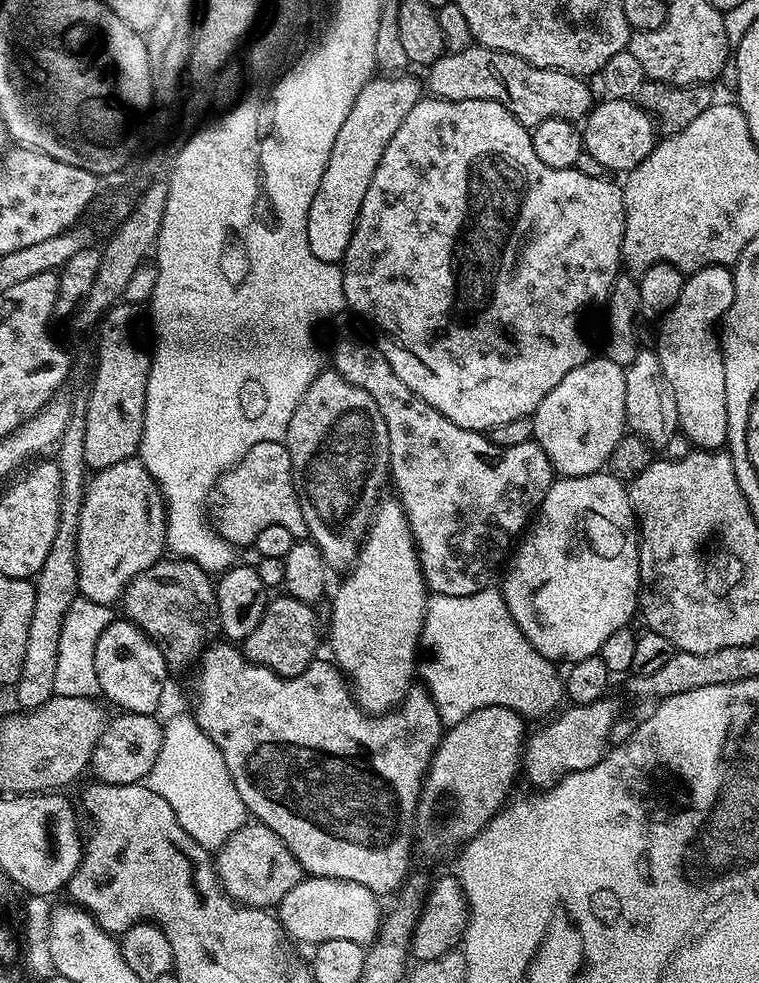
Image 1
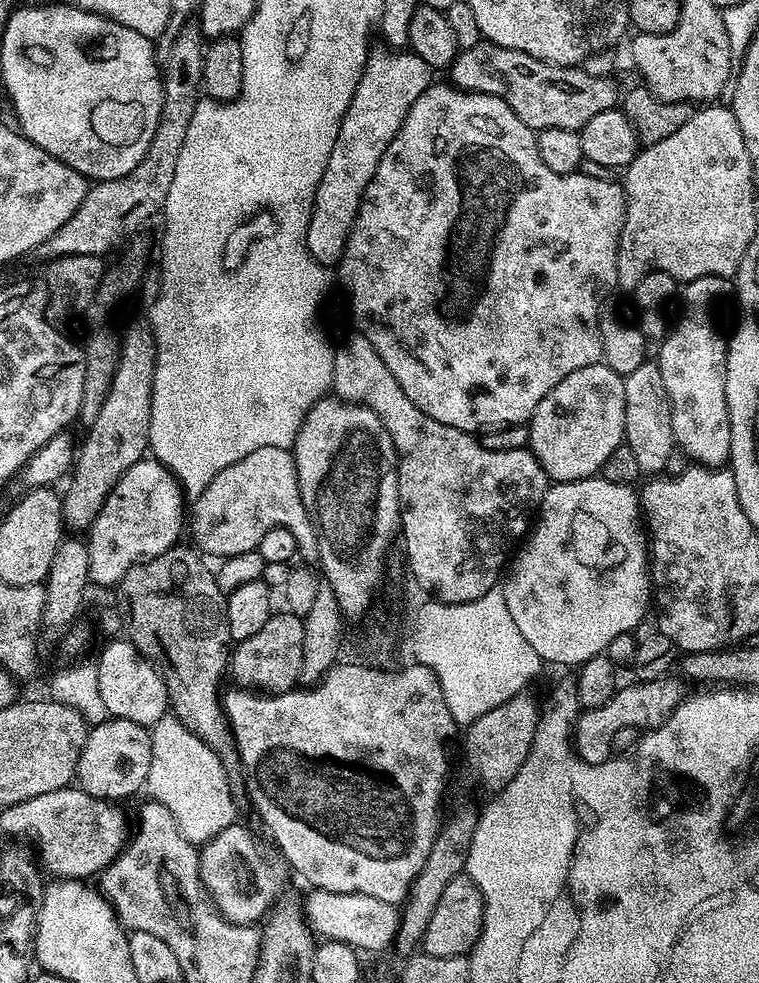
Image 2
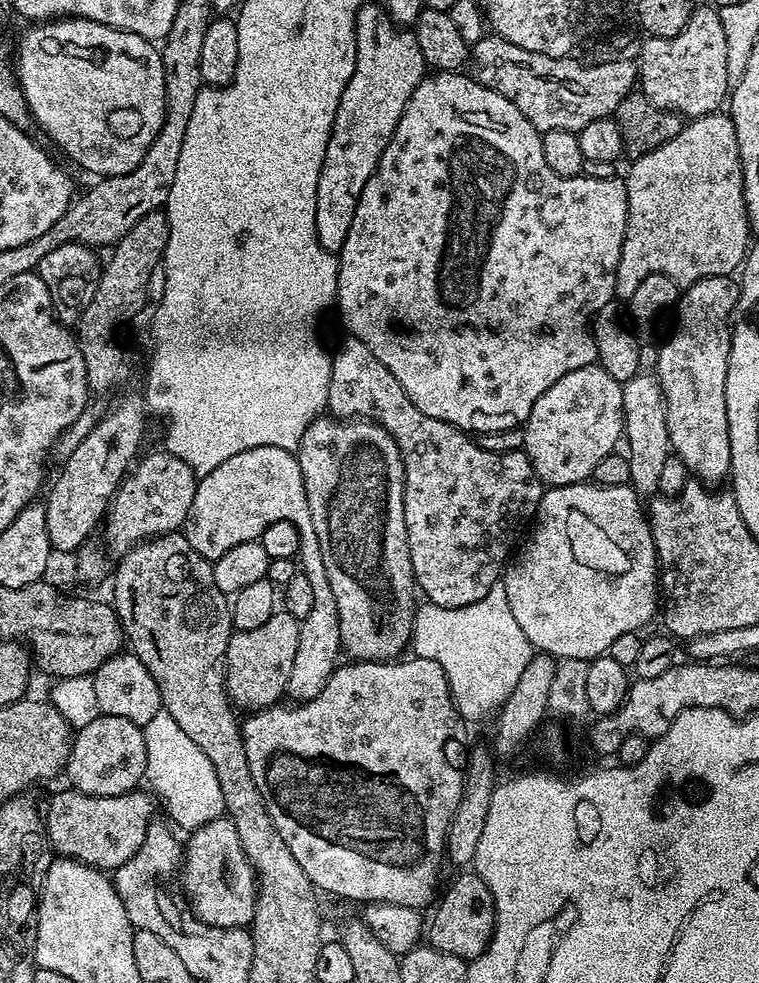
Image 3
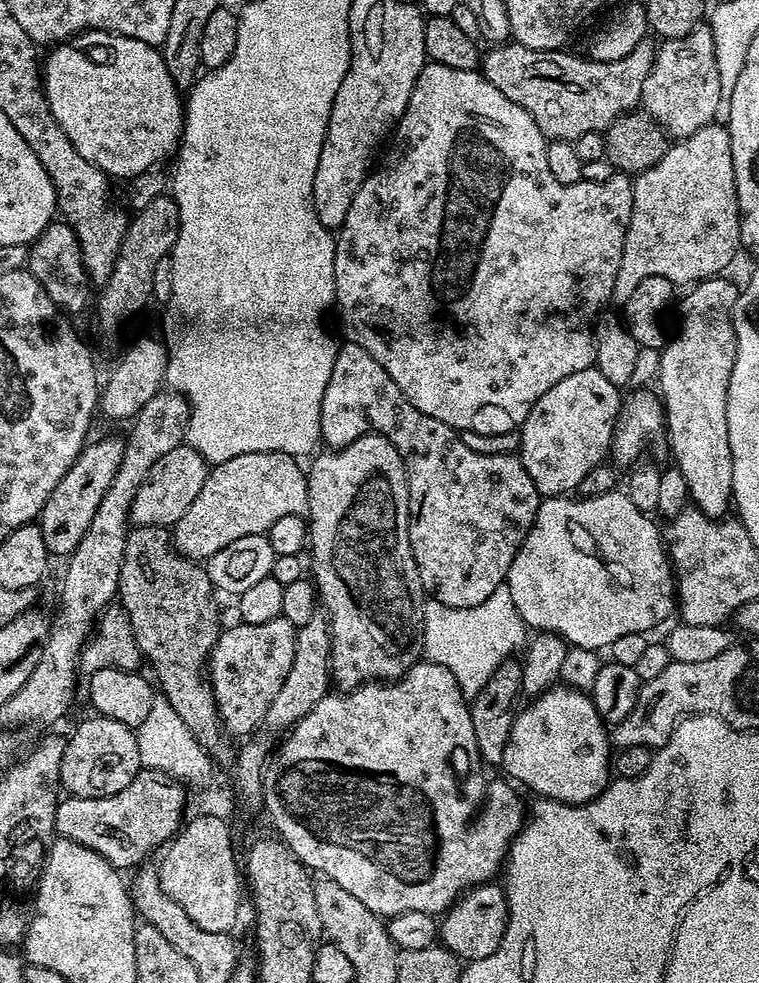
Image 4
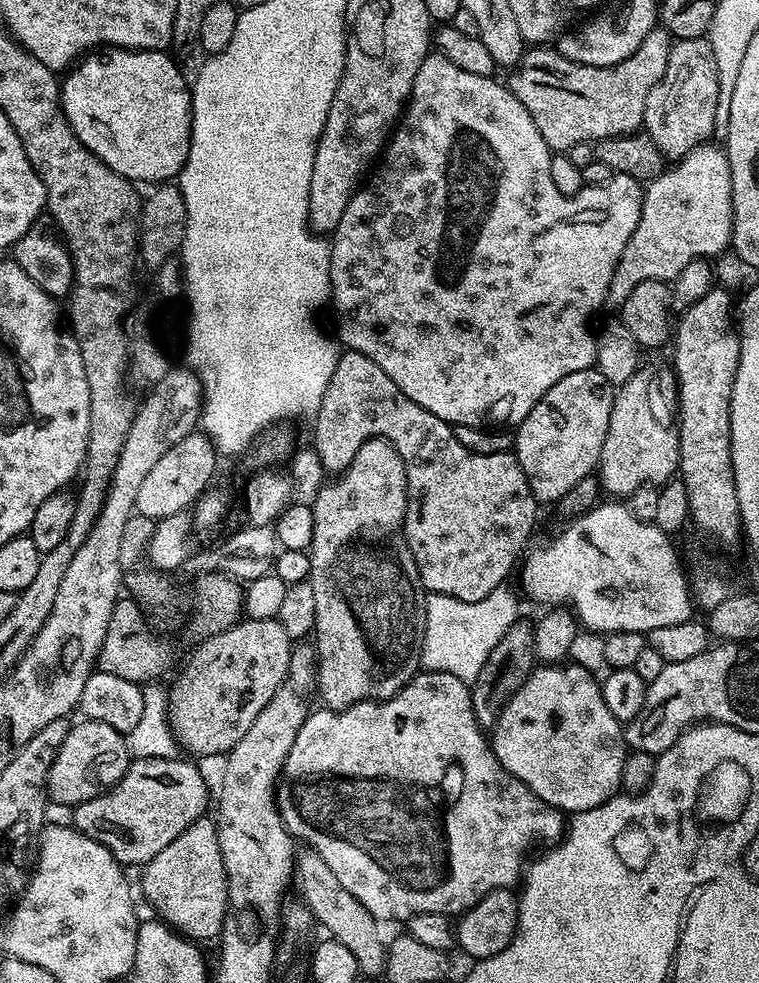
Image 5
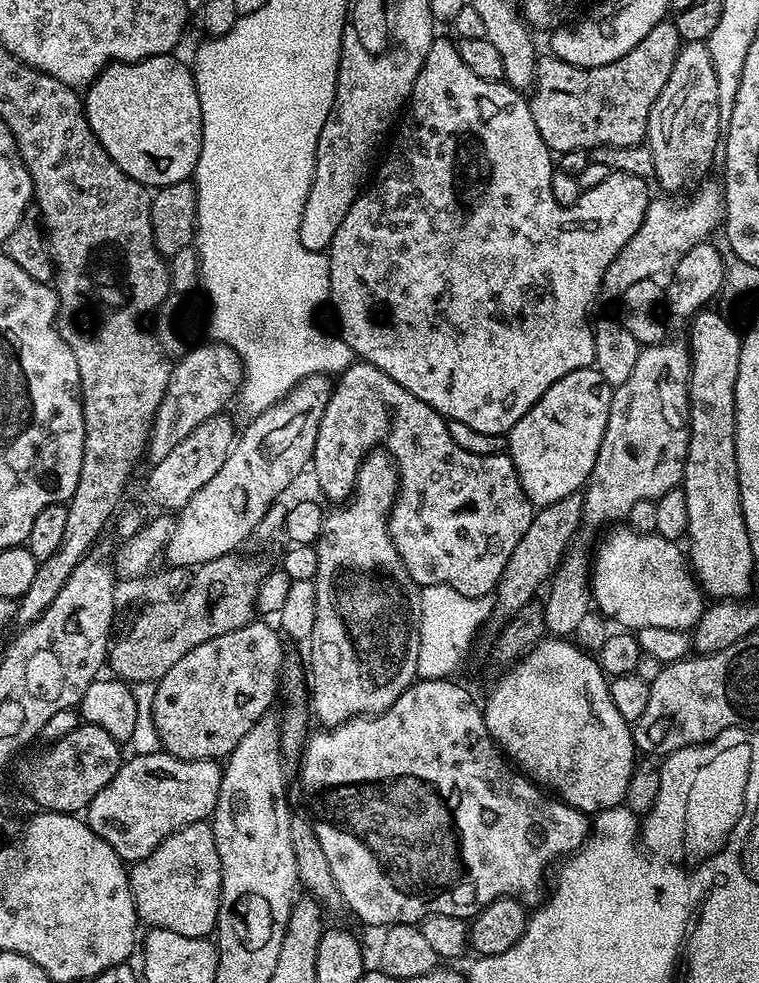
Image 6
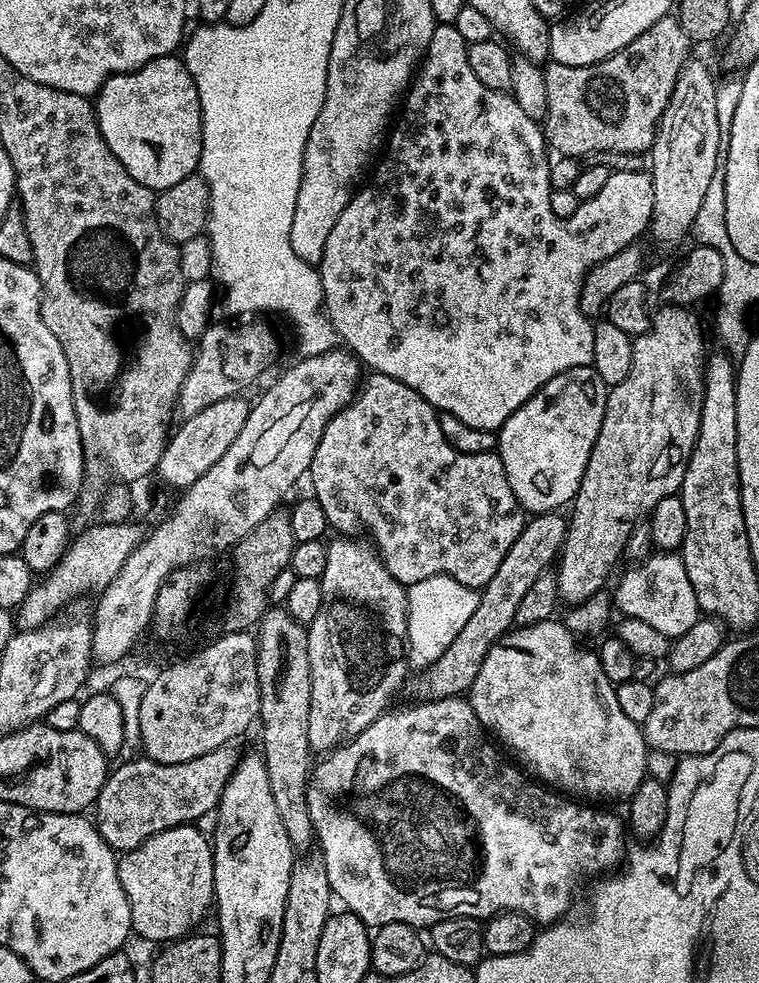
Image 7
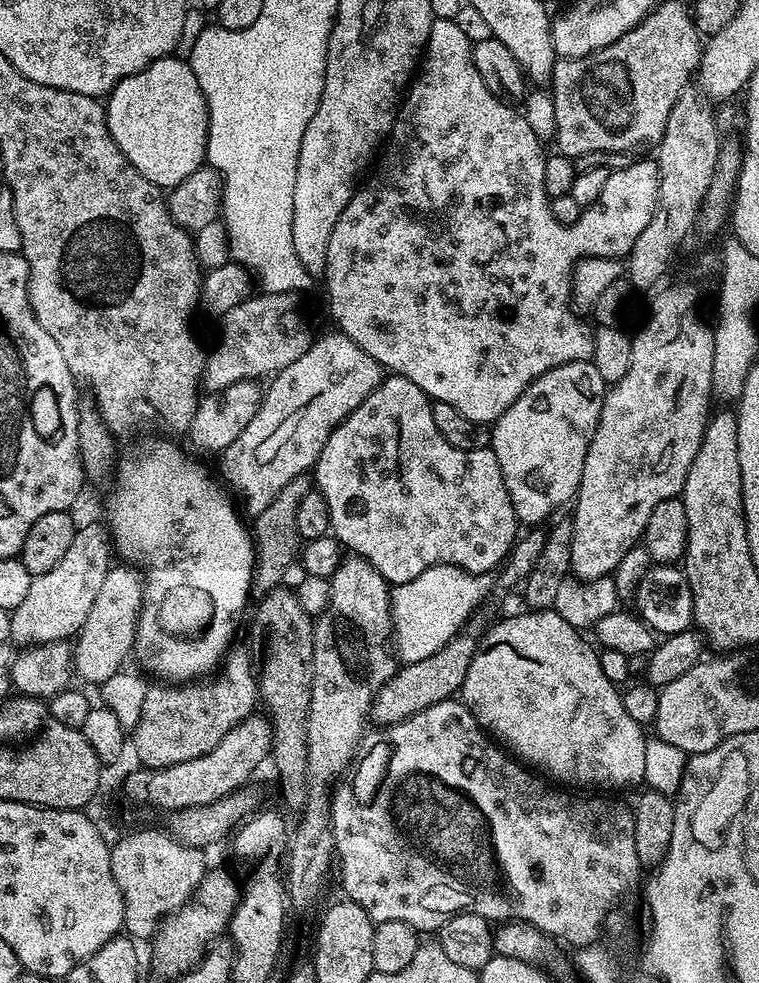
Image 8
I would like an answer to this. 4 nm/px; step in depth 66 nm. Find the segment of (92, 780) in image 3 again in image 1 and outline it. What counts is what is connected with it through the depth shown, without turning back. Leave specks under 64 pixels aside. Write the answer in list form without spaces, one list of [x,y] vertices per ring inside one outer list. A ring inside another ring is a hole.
[[[120,714],[117,720],[107,725],[94,746],[90,772],[101,784],[138,784],[147,781],[152,772],[154,762],[158,758],[158,750],[162,748],[162,734],[164,729],[161,721],[155,715],[146,714]]]

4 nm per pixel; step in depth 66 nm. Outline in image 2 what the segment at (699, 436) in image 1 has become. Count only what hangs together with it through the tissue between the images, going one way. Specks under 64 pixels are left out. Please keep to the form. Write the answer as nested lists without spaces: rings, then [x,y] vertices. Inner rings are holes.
[[[703,276],[687,281],[682,288],[684,309],[676,325],[673,328],[671,325],[670,331],[658,344],[658,363],[666,394],[670,398],[676,448],[685,452],[689,461],[704,464],[708,468],[727,465],[732,454],[730,414],[726,402],[728,346],[712,321],[712,307],[727,288],[729,291],[730,284],[723,276]]]

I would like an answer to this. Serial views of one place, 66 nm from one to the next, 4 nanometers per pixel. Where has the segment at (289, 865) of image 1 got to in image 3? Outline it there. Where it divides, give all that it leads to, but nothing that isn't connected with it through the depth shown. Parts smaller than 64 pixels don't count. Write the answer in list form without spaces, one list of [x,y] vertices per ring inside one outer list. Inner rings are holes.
[[[227,818],[211,820],[189,836],[182,848],[178,880],[196,917],[215,928],[251,925],[256,909],[256,872],[242,850],[242,842],[238,842],[234,822]]]

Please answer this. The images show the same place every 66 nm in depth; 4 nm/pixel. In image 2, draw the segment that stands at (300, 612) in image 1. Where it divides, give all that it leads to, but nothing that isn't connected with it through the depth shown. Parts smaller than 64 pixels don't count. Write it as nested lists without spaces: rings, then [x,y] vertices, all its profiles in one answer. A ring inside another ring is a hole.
[[[287,610],[269,616],[266,626],[258,634],[239,641],[230,652],[230,676],[237,685],[259,690],[264,694],[290,692],[297,687],[302,664],[304,622]]]

